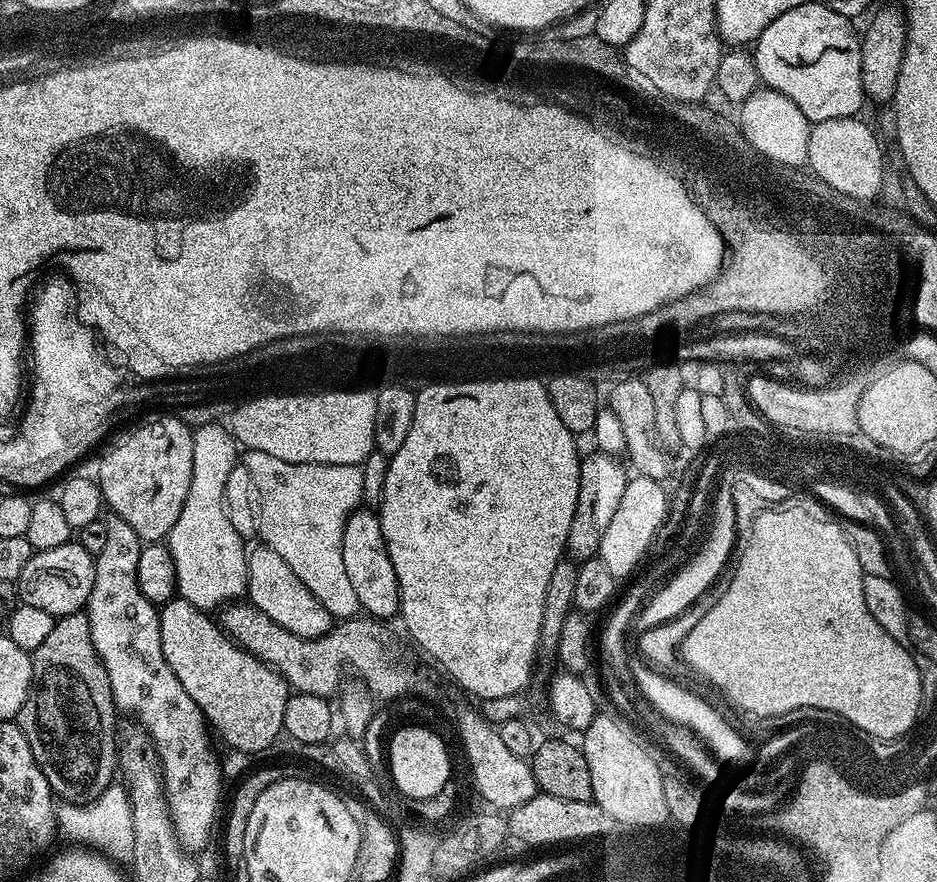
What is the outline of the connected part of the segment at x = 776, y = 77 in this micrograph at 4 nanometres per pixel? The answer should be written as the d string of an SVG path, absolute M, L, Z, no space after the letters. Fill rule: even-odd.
M805 2L802 6L794 6L794 10L786 10L754 42L754 59L760 75L760 84L773 88L776 92L786 94L802 114L812 123L826 122L830 118L846 118L856 116L859 108L866 104L864 87L862 86L862 50L860 36L852 29L853 21L849 17L838 14L827 2L812 4Z

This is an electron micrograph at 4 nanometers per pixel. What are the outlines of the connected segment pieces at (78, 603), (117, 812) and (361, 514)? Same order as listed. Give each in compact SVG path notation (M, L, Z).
M69 542L54 546L54 550L33 552L30 562L22 569L22 574L14 581L15 591L20 592L20 604L34 606L37 610L46 610L46 614L69 616L81 611L90 598L94 586L94 566L96 561L79 542Z
M113 782L98 798L89 804L56 804L56 823L59 831L69 836L71 843L95 850L113 861L127 861L132 854L132 804L128 801L128 790L123 783Z
M371 507L357 508L342 530L342 566L346 566L354 594L358 594L361 609L369 617L388 622L391 616L399 613L400 587L394 574L394 562L390 562L390 554L382 538L380 517Z

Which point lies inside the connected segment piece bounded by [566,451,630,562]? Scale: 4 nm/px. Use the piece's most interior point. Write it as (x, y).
(602, 479)

